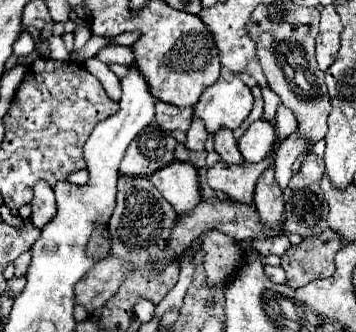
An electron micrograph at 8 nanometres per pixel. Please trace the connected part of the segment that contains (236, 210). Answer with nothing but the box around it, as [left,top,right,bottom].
[168,198,278,260]

